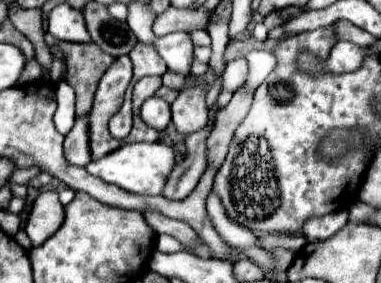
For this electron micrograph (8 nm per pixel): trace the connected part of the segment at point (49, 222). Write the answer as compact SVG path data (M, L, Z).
M42 191L32 203L24 231L28 233L34 247L42 245L52 237L64 223L64 207L58 201L58 191Z

